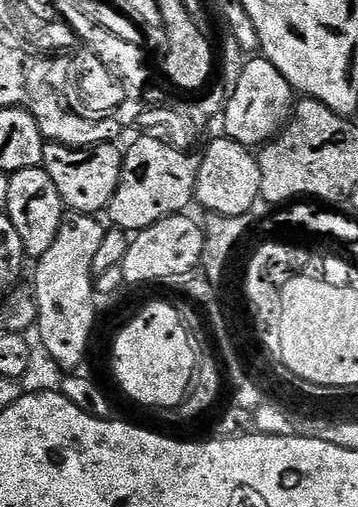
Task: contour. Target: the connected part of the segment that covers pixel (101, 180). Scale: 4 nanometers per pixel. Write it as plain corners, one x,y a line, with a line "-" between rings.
48,142
44,147
42,169
50,176
50,180
54,180
54,188
58,188
65,207
69,211
96,216
107,211
110,200
118,188
123,163
121,147
111,142
83,148

